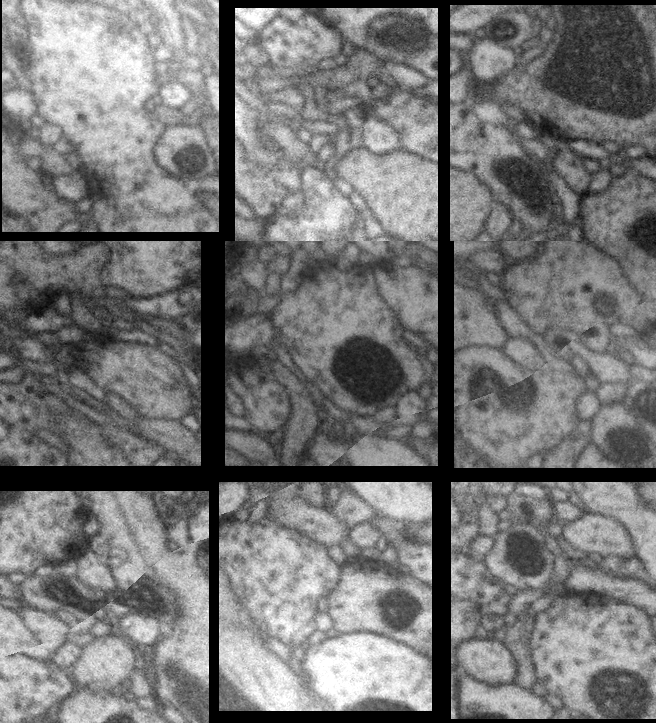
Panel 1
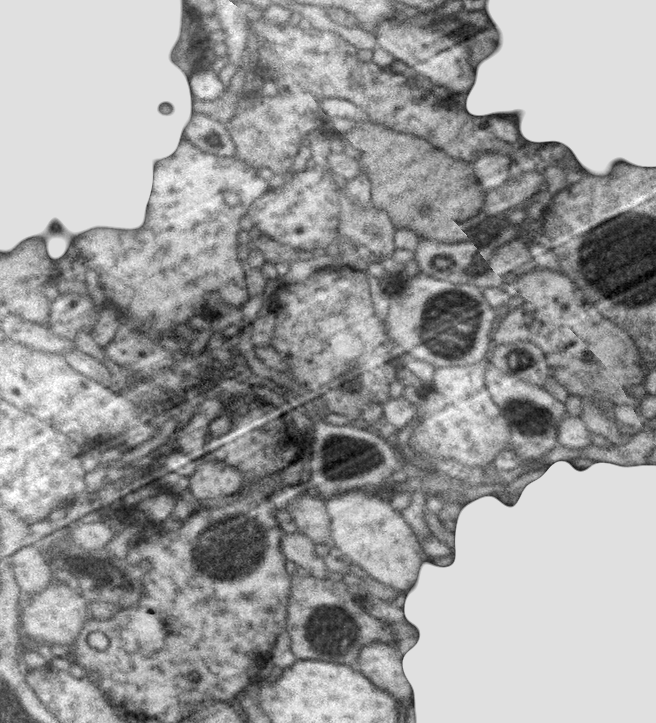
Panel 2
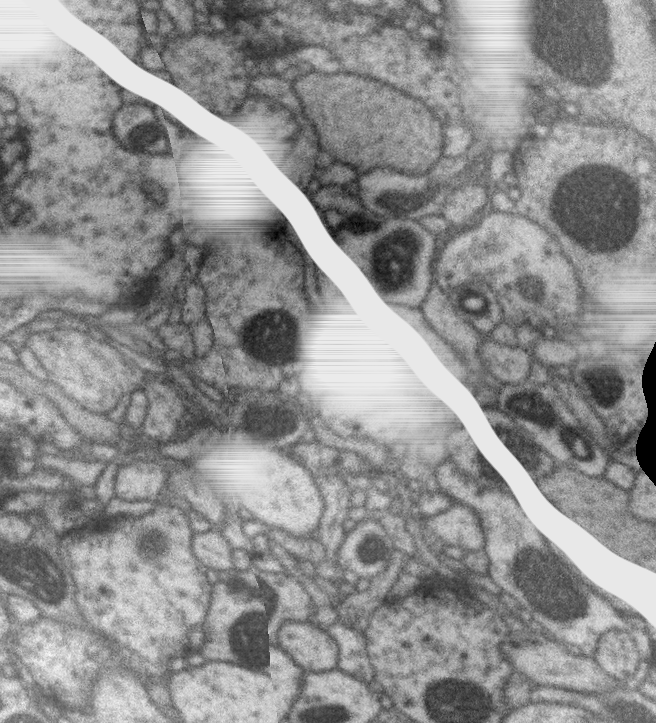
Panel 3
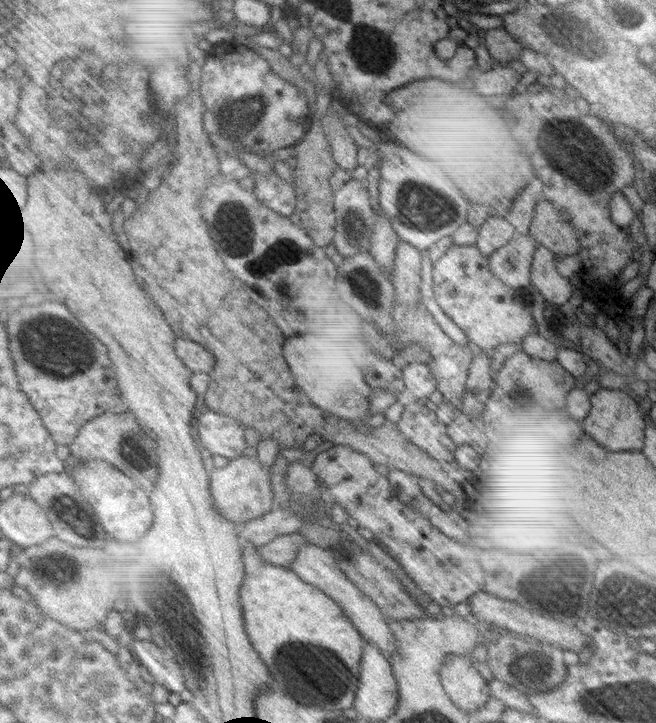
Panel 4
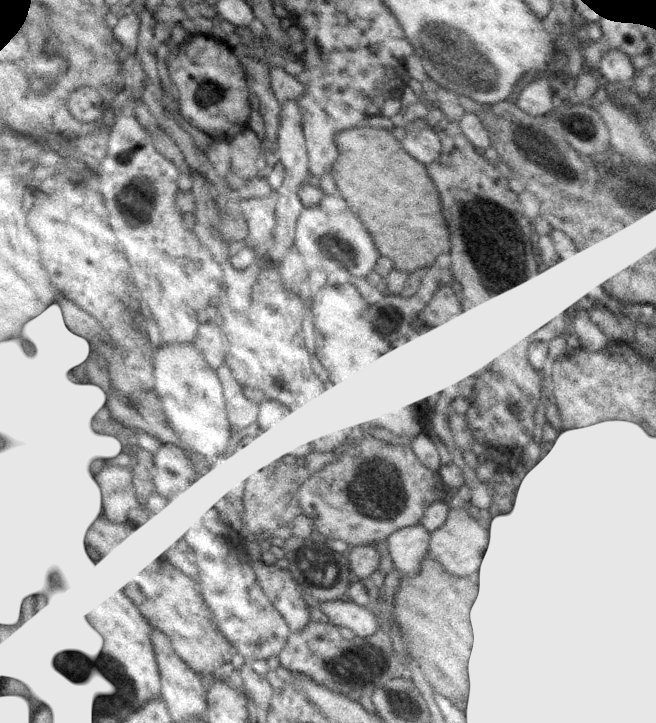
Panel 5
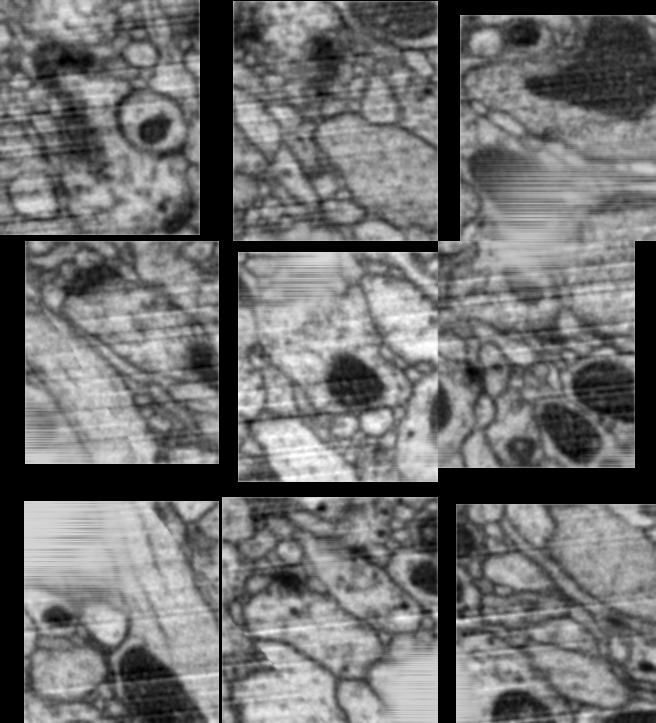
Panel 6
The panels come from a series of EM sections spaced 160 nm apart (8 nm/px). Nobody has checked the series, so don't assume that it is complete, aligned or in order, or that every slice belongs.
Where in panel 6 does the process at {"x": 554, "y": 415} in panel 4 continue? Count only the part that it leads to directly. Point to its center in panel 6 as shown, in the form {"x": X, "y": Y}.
{"x": 526, "y": 513}

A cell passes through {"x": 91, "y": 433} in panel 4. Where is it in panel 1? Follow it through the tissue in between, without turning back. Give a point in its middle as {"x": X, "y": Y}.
{"x": 97, "y": 574}

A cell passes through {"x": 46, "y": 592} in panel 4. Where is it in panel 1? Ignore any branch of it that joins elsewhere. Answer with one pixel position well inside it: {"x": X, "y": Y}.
{"x": 107, "y": 662}

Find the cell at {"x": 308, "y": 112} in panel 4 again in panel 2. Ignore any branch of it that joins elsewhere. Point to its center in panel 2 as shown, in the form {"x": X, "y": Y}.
{"x": 213, "y": 136}

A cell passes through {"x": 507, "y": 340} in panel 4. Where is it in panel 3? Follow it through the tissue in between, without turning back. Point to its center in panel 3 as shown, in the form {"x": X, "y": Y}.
{"x": 391, "y": 262}

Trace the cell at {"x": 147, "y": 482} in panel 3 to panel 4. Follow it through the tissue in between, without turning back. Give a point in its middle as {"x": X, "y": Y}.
{"x": 222, "y": 436}

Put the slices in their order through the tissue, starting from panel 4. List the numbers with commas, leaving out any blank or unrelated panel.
4, 5, 6, 1, 3, 2

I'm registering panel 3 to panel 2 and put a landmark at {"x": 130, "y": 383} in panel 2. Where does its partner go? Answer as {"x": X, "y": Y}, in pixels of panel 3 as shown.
{"x": 60, "y": 379}

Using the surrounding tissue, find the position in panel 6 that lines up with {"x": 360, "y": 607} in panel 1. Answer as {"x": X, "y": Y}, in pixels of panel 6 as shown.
{"x": 284, "y": 619}

